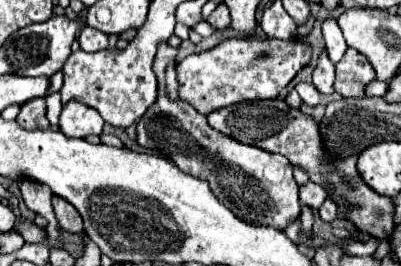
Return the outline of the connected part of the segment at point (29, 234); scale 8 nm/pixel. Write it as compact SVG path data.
M20 224L18 232L22 234L22 238L26 242L34 242L36 244L36 242L42 240L42 230L38 226L34 226L34 224Z

